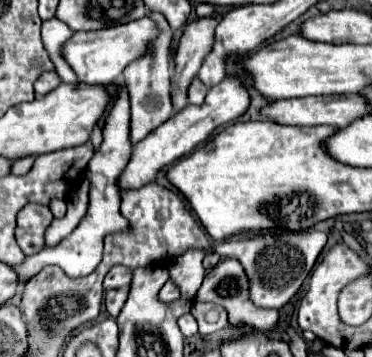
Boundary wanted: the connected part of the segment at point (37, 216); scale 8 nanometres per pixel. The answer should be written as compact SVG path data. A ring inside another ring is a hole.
M30 204L18 212L16 242L26 256L42 250L44 232L52 220L53 215L50 214L50 208L42 204Z

